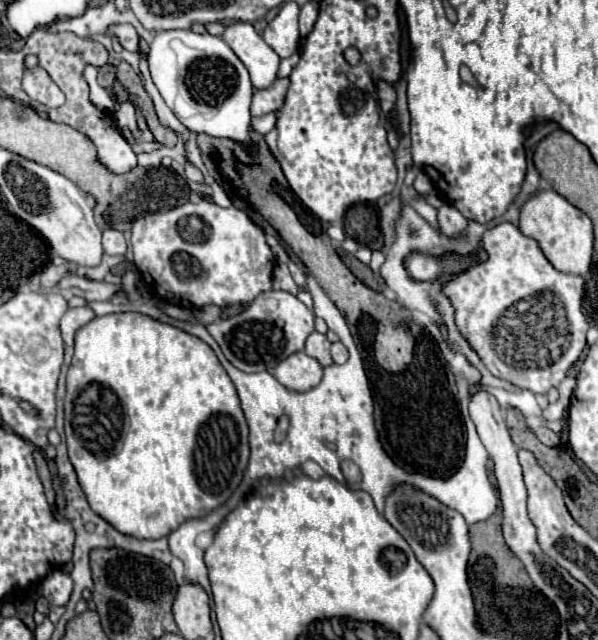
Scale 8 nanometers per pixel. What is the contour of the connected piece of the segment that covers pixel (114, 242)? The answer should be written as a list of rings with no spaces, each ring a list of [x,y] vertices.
[[[104,229],[102,231],[102,247],[108,255],[124,255],[126,253],[124,233],[120,233],[116,229]]]

